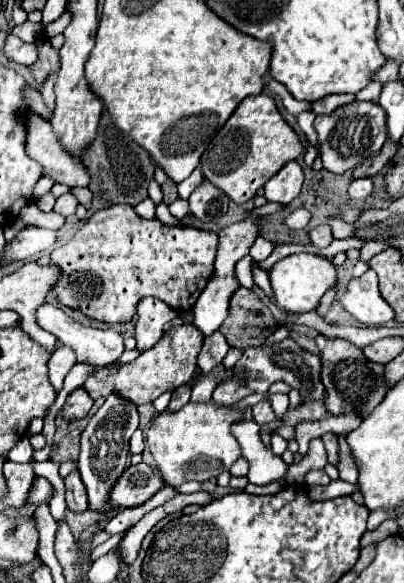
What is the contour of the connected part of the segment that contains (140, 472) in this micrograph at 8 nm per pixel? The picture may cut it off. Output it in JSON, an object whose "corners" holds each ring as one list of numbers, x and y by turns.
{"corners":[[140,462,124,470,122,480,118,480,118,486,114,486,114,494,110,494,110,498,114,498,114,502,122,508,134,508,148,502,164,486,166,484,160,472,154,472,146,462]]}

